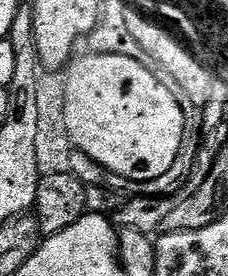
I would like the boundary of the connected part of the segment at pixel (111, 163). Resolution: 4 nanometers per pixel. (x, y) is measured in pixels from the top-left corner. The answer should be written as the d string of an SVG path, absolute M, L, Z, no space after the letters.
M84 54L81 60L76 58L71 61L70 67L67 69L67 72L69 71L68 77L64 80L64 128L68 131L69 137L67 136L67 139L70 141L70 144L70 139L72 139L73 146L78 151L85 152L94 163L101 164L107 171L106 173L120 175L122 178L134 184L146 183L152 179L161 178L162 175L166 174L174 166L174 160L178 158L179 146L182 143L184 109L181 101L176 101L177 93L171 88L172 93L150 69L151 67L148 64L134 62L134 58L122 58L114 54L102 54L101 56Z

